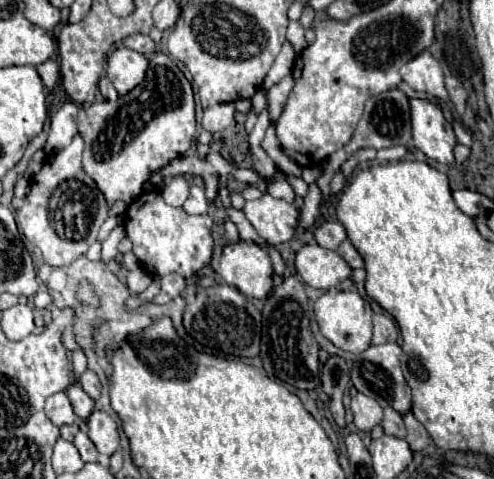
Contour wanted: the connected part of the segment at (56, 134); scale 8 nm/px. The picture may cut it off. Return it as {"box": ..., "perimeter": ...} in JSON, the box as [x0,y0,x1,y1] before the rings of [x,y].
{"box":[43,101,79,155],"perimeter":[[[67,101],[51,117],[51,133],[43,147],[47,155],[53,155],[55,151],[63,149],[77,135],[77,113],[79,113],[79,107],[73,101]]]}

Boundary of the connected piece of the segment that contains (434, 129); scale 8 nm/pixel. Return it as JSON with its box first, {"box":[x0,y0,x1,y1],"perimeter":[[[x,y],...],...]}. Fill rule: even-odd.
{"box":[409,99,457,163],"perimeter":[[[409,99],[413,145],[429,159],[453,163],[453,145],[457,143],[453,127],[445,121],[441,109],[429,99]]]}

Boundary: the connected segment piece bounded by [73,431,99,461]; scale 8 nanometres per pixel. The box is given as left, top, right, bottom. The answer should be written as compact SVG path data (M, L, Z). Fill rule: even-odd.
M79 431L77 435L75 435L75 447L79 449L79 453L81 453L81 459L83 461L97 461L97 449L95 449L95 445L93 445L93 441L83 433L83 431Z

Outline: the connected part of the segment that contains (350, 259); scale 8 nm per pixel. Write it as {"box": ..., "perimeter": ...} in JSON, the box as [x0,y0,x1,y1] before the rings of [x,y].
{"box":[337,239,363,269],"perimeter":[[[345,239],[345,241],[341,243],[341,247],[337,249],[337,253],[349,263],[351,269],[359,269],[359,267],[363,267],[363,259],[361,259],[361,255],[357,253],[357,249],[353,247],[353,243],[351,243],[349,239]]]}

